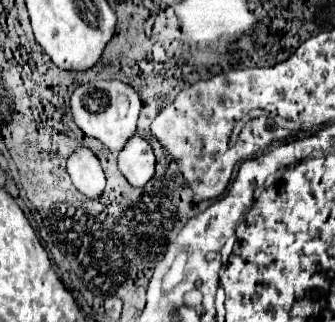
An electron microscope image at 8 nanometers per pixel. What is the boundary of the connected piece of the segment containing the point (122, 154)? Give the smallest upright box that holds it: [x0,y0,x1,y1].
[118,134,154,186]

